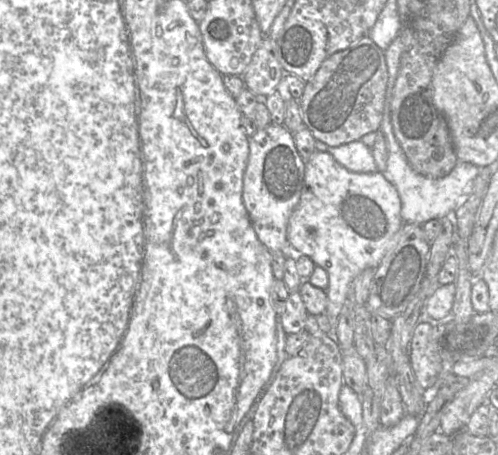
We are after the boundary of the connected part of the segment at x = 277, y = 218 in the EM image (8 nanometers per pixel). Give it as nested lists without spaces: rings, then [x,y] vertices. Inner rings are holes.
[[[270,123],[249,138],[242,179],[244,207],[257,238],[269,251],[288,247],[287,227],[303,192],[305,162],[296,149],[293,133],[284,125]]]

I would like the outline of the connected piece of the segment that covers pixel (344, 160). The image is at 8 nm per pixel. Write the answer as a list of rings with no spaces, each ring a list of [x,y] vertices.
[[[315,140],[315,148],[318,151],[329,153],[341,166],[351,172],[373,173],[378,171],[371,149],[360,140],[337,147],[331,147]]]

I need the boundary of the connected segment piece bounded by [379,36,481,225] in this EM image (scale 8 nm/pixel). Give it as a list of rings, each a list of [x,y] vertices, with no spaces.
[[[397,36],[384,51],[388,81],[385,93],[383,118],[379,128],[385,137],[388,159],[382,174],[395,187],[401,200],[401,217],[404,223],[423,225],[431,219],[442,219],[452,216],[460,204],[464,203],[472,194],[473,182],[481,171],[481,167],[468,162],[458,161],[453,170],[443,178],[431,179],[416,173],[409,165],[392,129],[391,102],[393,89],[399,69],[400,57],[403,50],[401,38]]]

